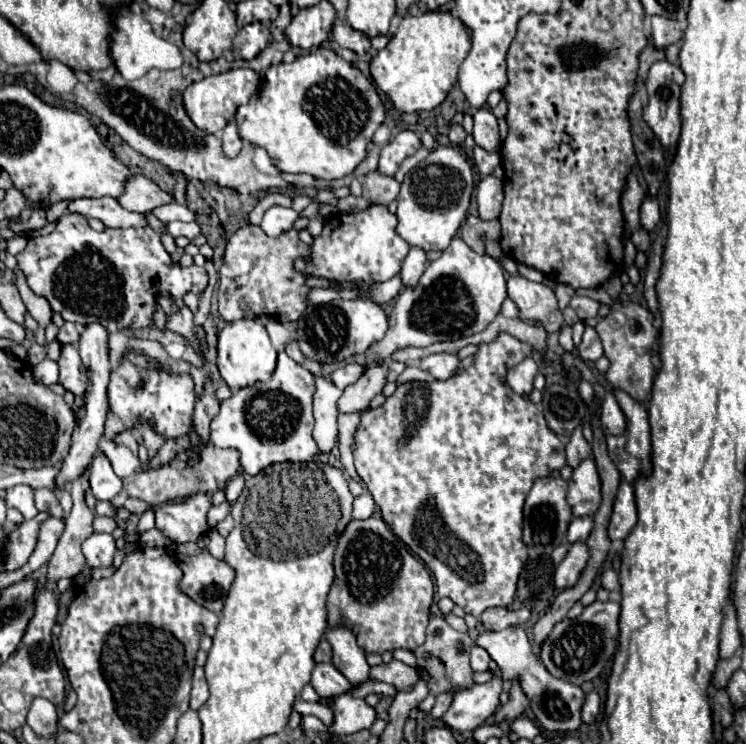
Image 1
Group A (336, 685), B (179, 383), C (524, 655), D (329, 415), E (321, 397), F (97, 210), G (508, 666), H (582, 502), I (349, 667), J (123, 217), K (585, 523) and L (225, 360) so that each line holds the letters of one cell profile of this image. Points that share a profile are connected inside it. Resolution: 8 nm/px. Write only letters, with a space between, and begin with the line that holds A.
A
B
C G
D E
F J
H
I
K
L

